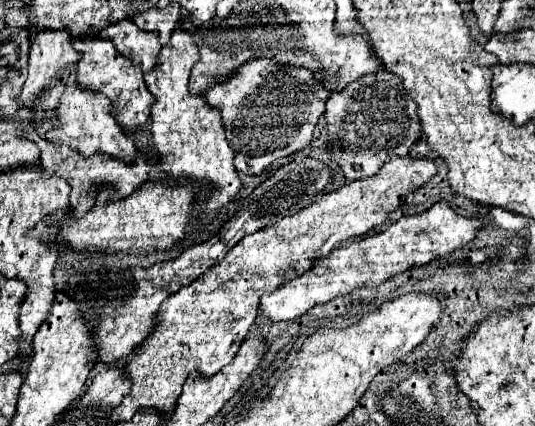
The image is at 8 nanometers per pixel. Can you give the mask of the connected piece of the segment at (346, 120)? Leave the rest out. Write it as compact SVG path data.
M379 70L379 74L369 74L367 78L359 78L351 82L351 86L345 86L341 92L333 92L327 100L325 116L327 116L329 142L333 146L333 152L341 152L339 164L347 180L373 176L393 156L409 156L411 146L421 136L421 120L417 116L417 104L405 92L401 80L395 74L389 74L385 70Z

